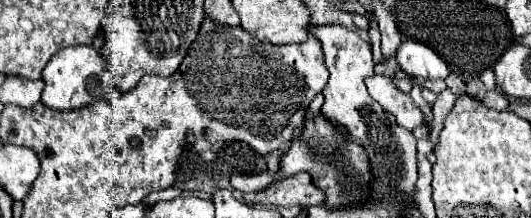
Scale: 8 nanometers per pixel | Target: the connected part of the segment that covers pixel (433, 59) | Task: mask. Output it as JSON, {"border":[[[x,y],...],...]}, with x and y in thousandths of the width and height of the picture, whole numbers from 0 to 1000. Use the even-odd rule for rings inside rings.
{"border":[[[765,179],[746,234],[746,280],[753,317],[787,362],[836,362],[844,344],[844,298],[836,289],[836,271],[829,271],[810,216],[791,188]]]}

